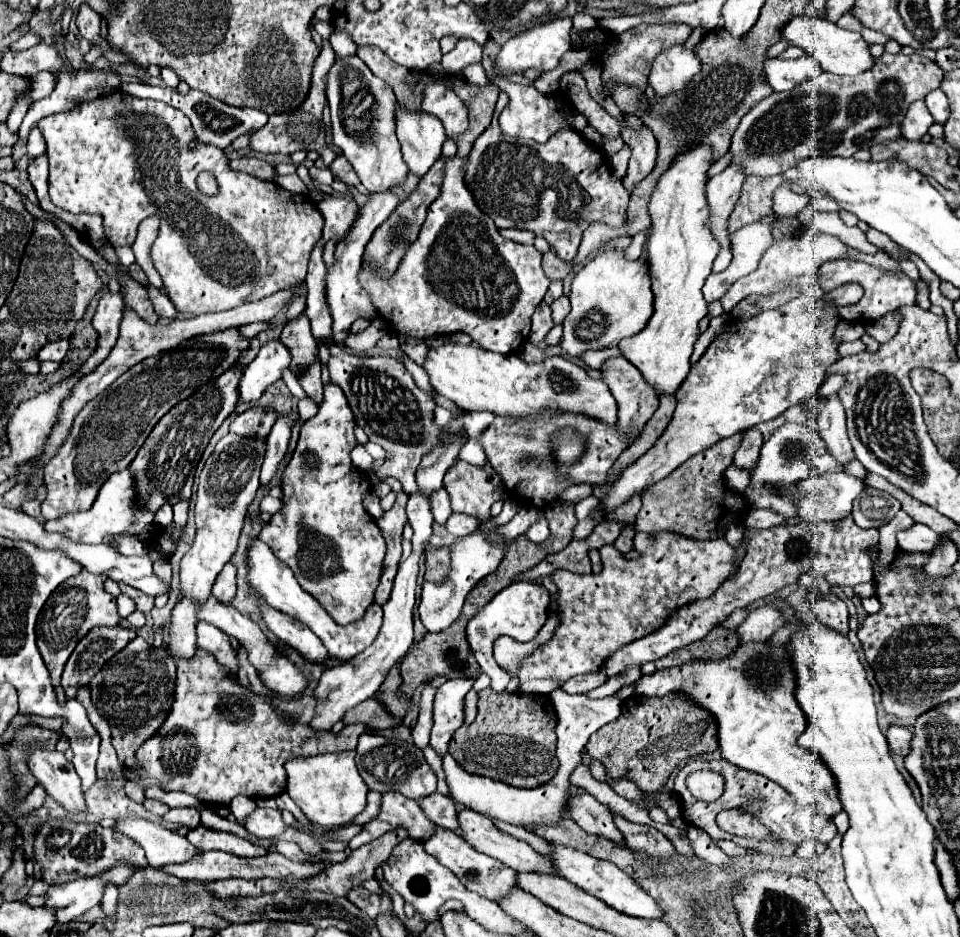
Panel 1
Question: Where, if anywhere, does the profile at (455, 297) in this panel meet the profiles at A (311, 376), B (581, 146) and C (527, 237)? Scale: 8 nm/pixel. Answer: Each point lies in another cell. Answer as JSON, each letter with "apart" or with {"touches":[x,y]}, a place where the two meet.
{"A":"apart","B":{"touches":[474,199]},"C":{"touches":[512,239]}}

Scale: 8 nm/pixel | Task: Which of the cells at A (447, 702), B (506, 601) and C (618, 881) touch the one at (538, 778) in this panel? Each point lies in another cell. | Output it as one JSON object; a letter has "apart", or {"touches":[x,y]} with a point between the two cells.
{"A":{"touches":[451,737]},"B":{"touches":[496,691]},"C":"apart"}

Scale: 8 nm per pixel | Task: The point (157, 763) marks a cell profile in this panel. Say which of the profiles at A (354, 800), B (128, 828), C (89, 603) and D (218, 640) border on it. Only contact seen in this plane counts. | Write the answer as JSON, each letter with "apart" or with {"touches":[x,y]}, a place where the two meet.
{"A":{"touches":[309,756]},"B":"apart","C":"apart","D":{"touches":[217,662]}}

